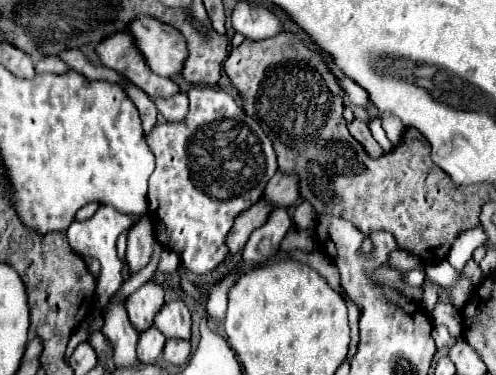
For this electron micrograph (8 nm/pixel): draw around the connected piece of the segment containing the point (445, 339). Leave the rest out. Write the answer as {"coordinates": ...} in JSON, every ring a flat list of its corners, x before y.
{"coordinates":[[434,326,434,330,432,330,432,338,434,338,438,350,444,348,444,346,448,346,450,340,452,340,452,338,448,336,448,328,446,328,446,326]]}

